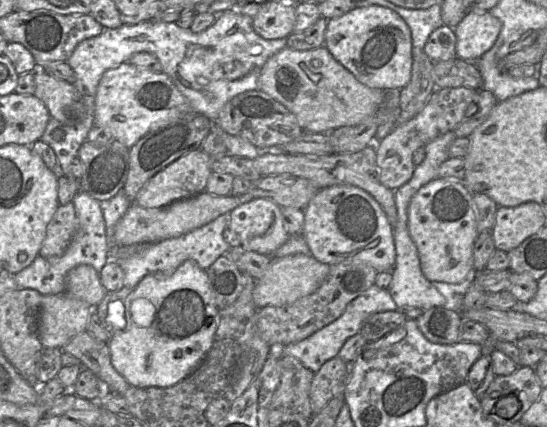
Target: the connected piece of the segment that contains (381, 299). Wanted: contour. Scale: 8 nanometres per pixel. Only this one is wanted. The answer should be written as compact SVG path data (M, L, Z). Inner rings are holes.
M373 284L361 295L352 300L338 319L316 331L306 339L286 345L283 351L283 356L293 356L297 358L306 368L313 373L316 373L326 361L338 356L340 349L347 339L360 332L364 321L370 315L397 310L397 304L392 299L388 289L381 289Z

